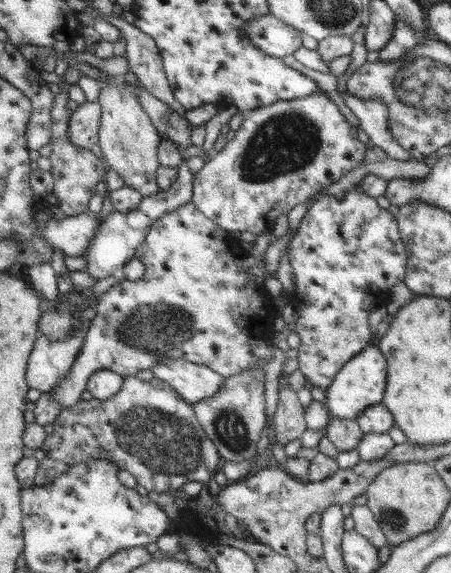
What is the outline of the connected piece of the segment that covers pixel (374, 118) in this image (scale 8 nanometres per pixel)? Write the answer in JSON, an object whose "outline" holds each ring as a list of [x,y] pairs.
{"outline":[[[346,92],[342,95],[344,105],[358,119],[358,127],[366,133],[372,146],[380,148],[388,157],[398,161],[410,158],[408,152],[396,144],[387,130],[387,109],[382,102],[370,99],[358,99]]]}

